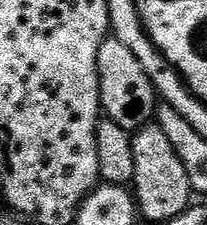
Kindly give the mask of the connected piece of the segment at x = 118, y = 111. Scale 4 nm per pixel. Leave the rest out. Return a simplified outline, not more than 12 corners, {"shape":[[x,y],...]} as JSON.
{"shape":[[122,40],[98,48],[105,119],[129,132],[156,117],[150,76]]}

